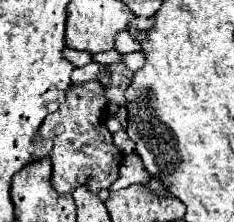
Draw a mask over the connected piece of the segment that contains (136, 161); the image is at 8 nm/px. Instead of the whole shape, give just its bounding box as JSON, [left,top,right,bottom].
[111,153,151,193]

